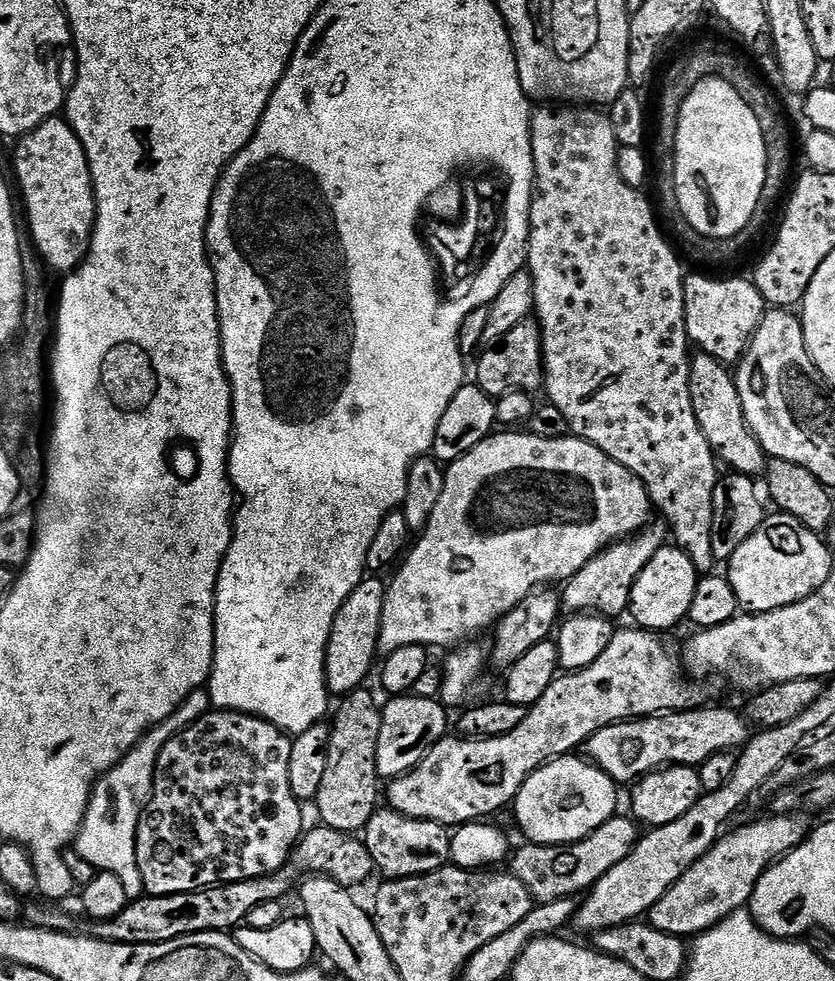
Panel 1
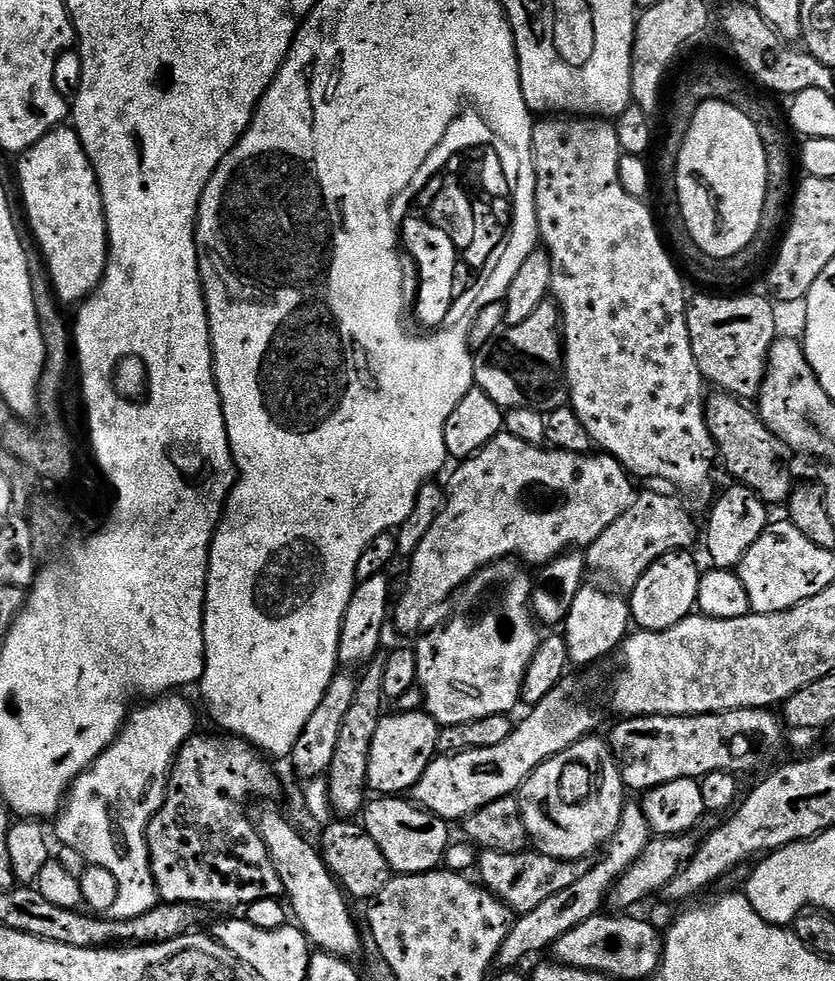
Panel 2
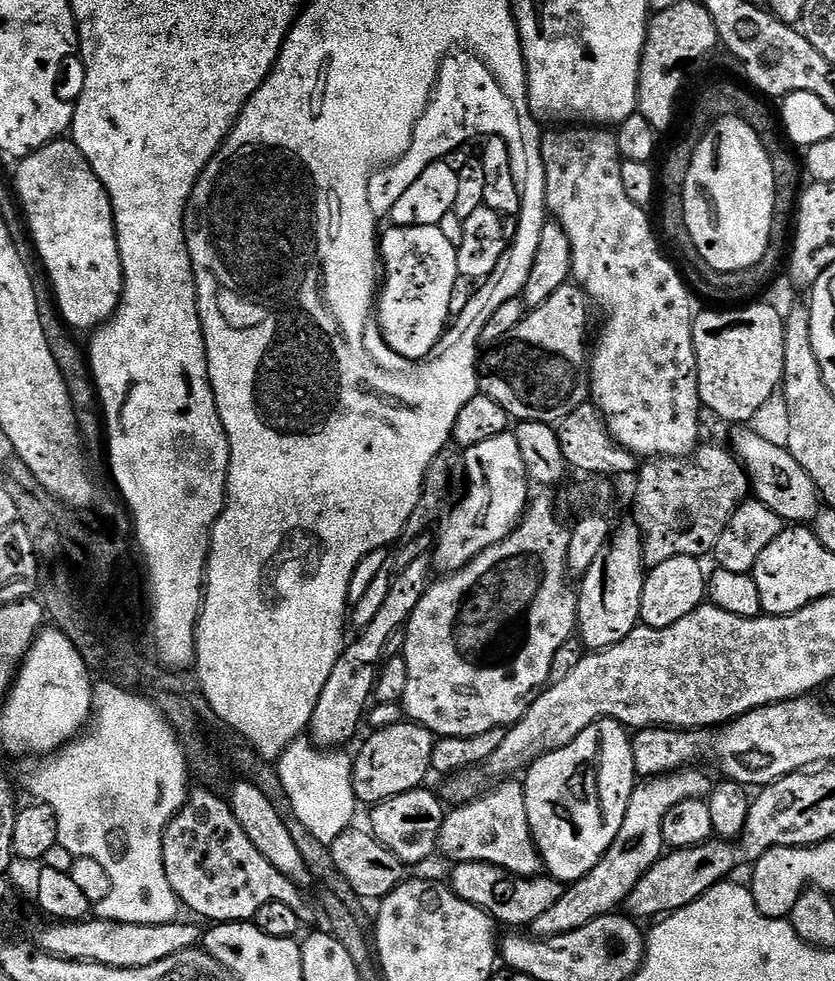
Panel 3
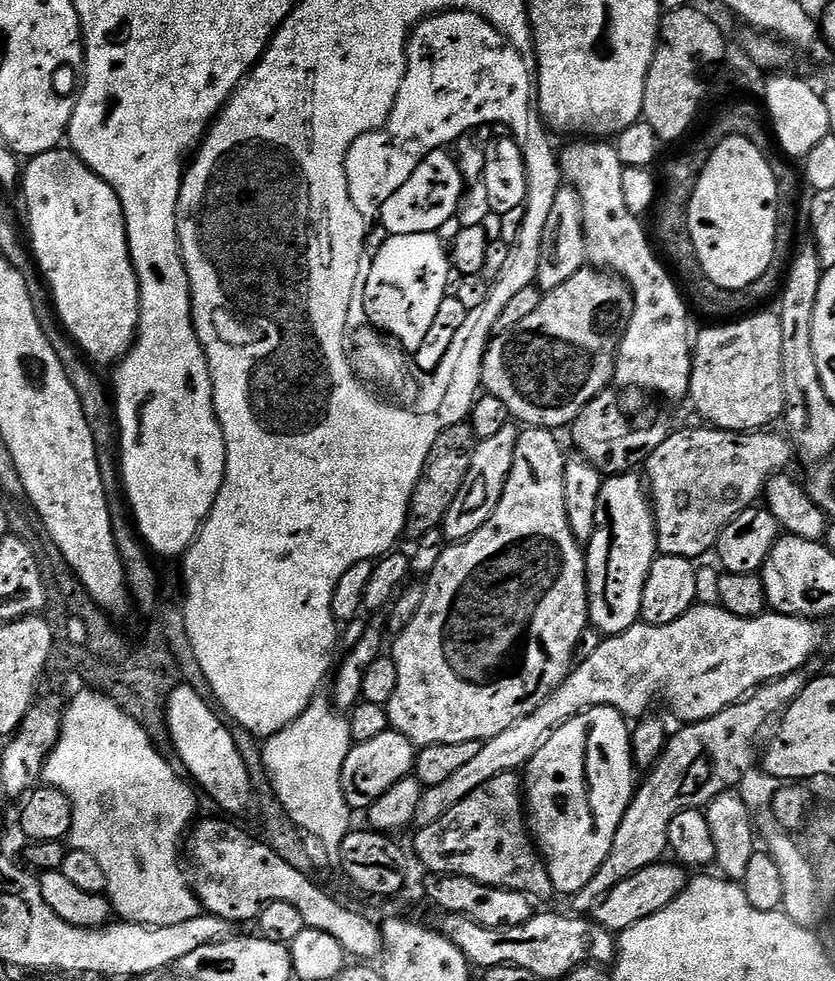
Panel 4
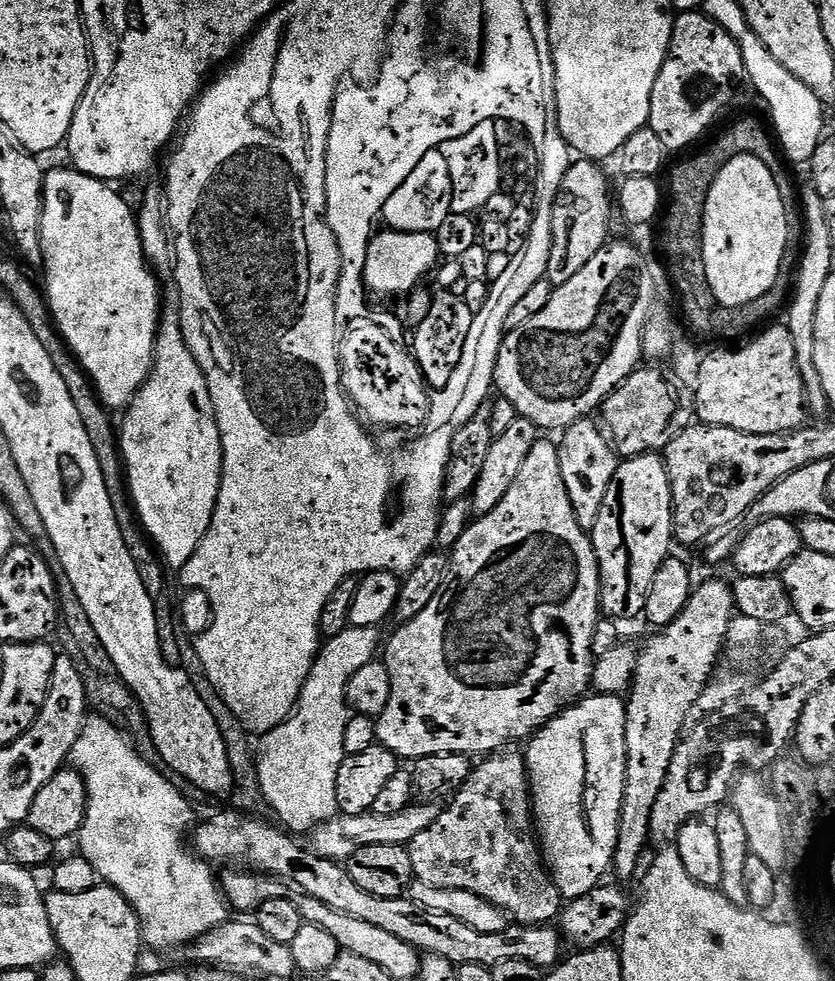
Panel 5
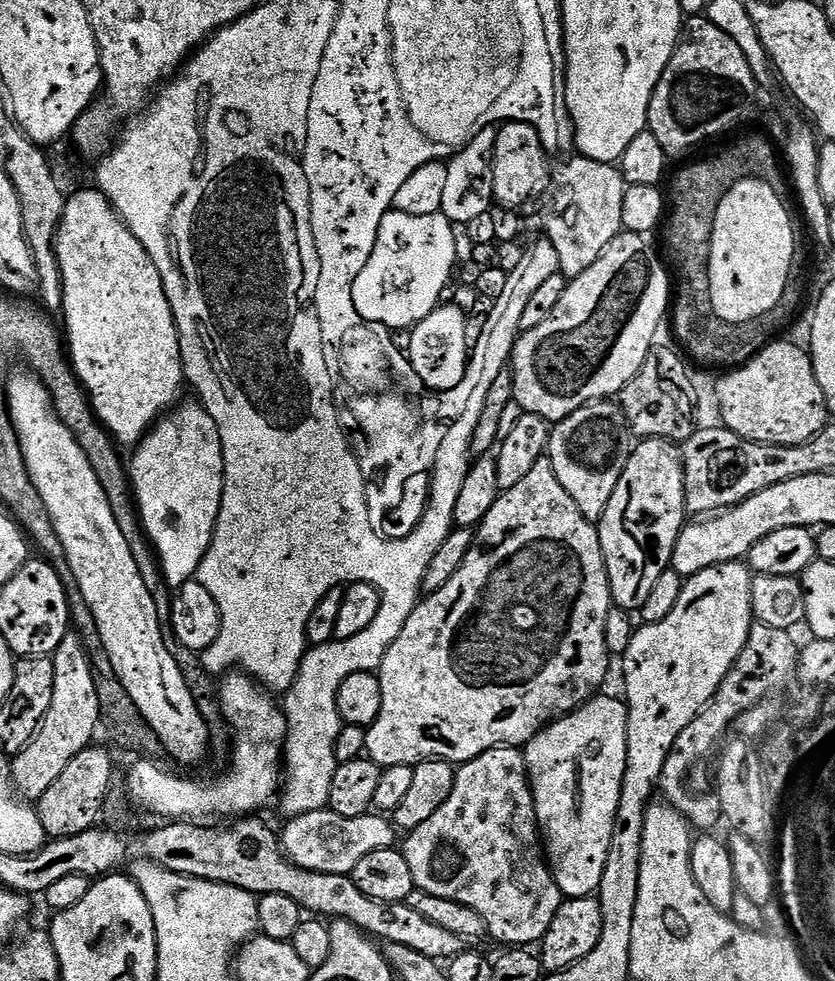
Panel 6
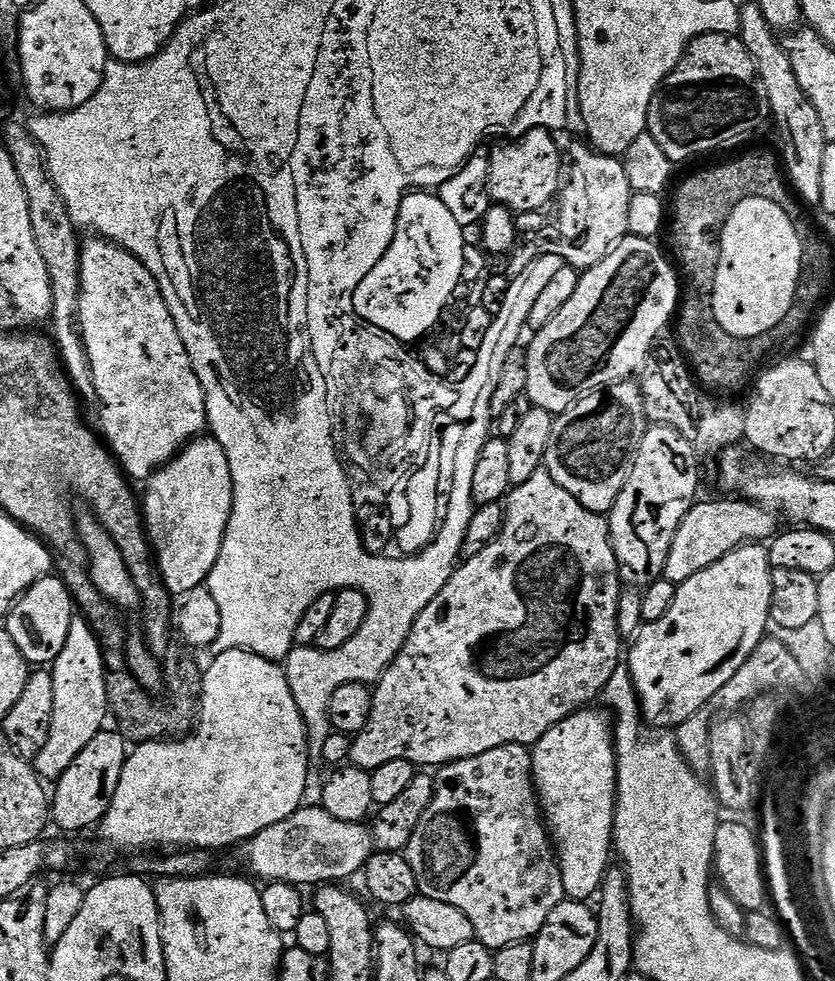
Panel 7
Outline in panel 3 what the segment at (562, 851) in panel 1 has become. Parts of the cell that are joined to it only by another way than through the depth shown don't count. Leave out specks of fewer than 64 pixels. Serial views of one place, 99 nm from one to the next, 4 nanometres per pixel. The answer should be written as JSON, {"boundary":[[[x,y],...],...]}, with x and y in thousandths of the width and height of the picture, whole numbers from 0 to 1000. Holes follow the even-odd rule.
{"boundary":[[[553,879],[541,881],[541,897],[539,904],[553,919],[563,919],[563,924],[572,924],[582,933],[589,935],[595,943],[610,942],[610,947],[631,947],[648,932],[654,932],[668,915],[673,915],[677,902],[665,897],[662,893],[617,893],[611,887],[601,887],[582,879]]]}

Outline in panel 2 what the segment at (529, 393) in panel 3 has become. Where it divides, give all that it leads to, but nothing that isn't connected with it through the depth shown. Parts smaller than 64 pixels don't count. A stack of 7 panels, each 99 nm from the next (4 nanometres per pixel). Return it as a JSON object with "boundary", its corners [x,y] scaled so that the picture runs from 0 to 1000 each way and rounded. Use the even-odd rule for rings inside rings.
{"boundary":[[[653,308],[620,332],[605,332],[582,353],[569,356],[569,394],[576,396],[598,416],[642,416],[653,422],[681,411],[675,386],[673,323],[665,309]]]}

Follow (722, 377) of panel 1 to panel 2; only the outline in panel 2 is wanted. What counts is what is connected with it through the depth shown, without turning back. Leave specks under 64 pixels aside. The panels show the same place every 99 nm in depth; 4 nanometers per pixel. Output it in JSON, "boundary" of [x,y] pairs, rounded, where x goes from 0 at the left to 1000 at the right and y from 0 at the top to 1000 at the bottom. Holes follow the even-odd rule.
{"boundary":[[[854,399],[843,413],[843,425],[850,442],[857,452],[861,468],[867,469],[875,488],[891,493],[910,505],[910,509],[921,516],[938,515],[949,505],[949,468],[951,462],[943,457],[929,443],[916,434],[904,415],[895,416],[892,409],[872,400]]]}

